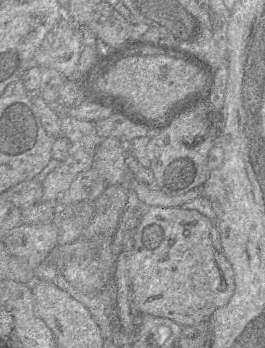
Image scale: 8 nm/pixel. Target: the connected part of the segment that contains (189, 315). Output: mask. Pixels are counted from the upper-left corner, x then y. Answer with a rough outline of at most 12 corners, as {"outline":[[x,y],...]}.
{"outline":[[145,208],[128,265],[140,314],[185,328],[229,302],[211,220]]}

